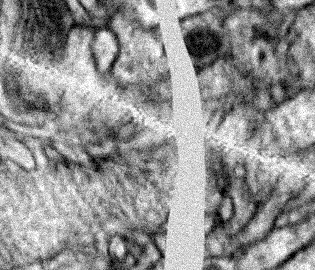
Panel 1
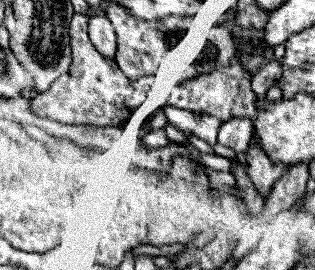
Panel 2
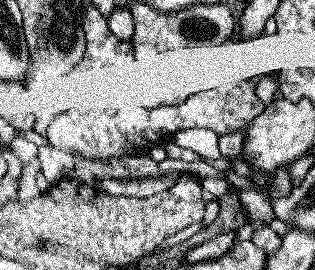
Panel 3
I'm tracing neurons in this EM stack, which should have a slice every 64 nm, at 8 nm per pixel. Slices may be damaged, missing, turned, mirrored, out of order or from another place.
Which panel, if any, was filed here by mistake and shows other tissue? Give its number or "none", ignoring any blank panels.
none

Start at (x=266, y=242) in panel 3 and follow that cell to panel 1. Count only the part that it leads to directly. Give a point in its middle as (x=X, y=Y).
(x=292, y=216)

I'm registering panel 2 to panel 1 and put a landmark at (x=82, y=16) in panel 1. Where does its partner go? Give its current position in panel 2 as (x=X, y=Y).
(x=80, y=4)

